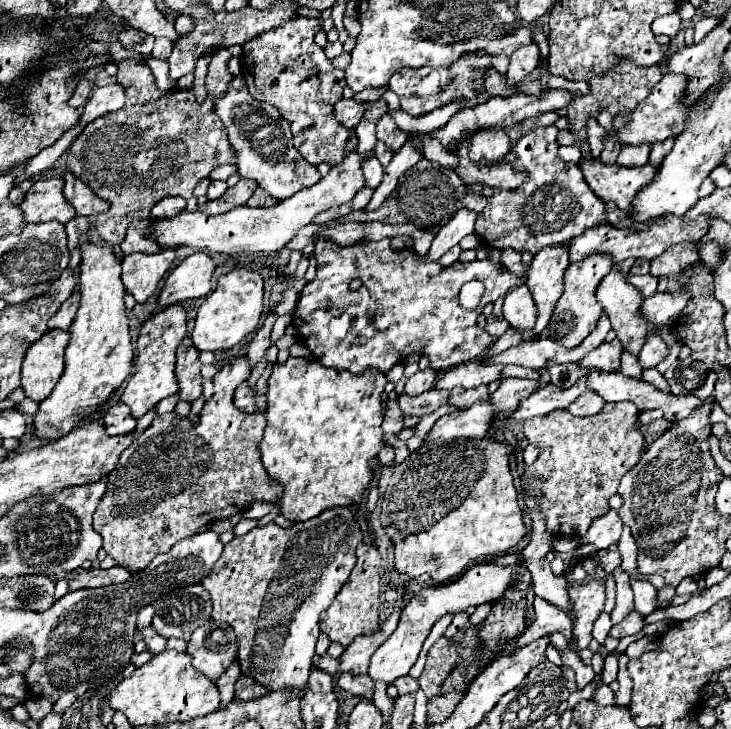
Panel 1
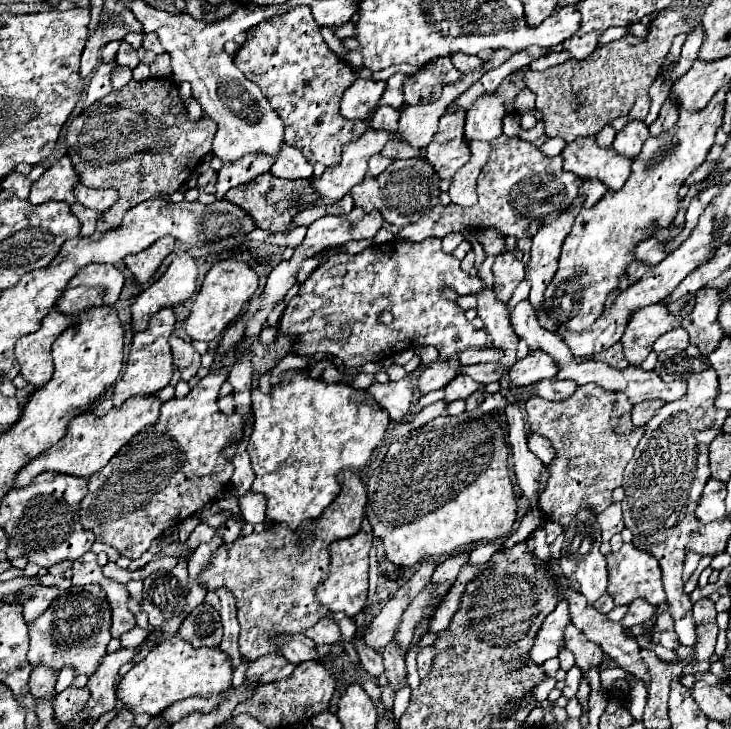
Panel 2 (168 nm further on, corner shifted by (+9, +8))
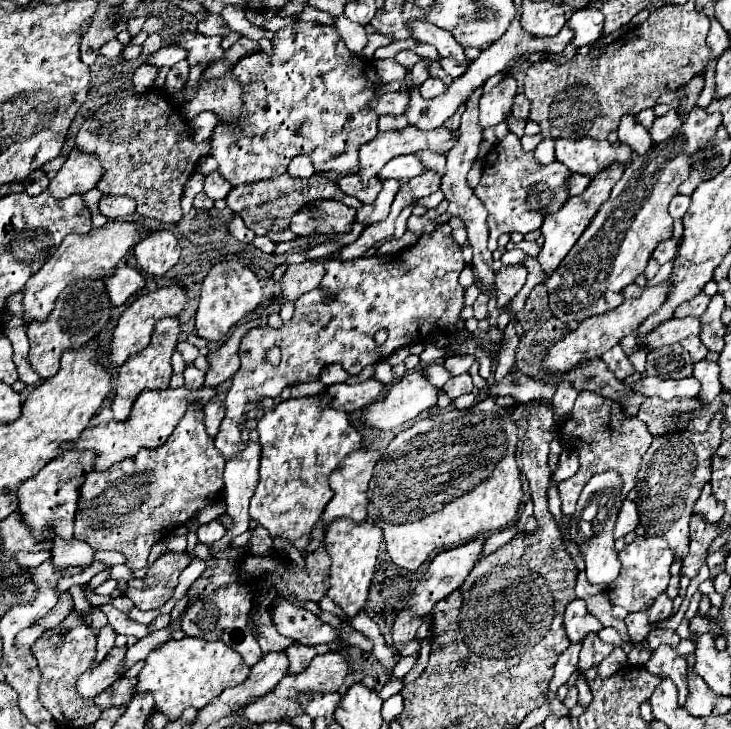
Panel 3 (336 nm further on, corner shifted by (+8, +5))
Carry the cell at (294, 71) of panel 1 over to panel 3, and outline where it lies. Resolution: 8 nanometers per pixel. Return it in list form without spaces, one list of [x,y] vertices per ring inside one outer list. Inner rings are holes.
[[[294,22],[286,28],[280,28],[278,30],[278,36],[272,40],[274,44],[274,56],[268,56],[264,52],[258,52],[258,54],[252,54],[248,58],[242,58],[242,62],[238,62],[232,70],[232,76],[242,84],[244,92],[242,92],[242,102],[244,102],[244,108],[242,108],[242,116],[240,116],[240,128],[232,128],[232,126],[226,126],[222,120],[218,120],[218,126],[214,128],[212,132],[212,138],[210,138],[210,144],[212,144],[212,150],[210,150],[210,156],[216,158],[216,162],[220,164],[218,166],[218,172],[224,174],[224,178],[230,180],[232,186],[240,186],[240,184],[248,184],[248,182],[258,182],[258,180],[268,180],[268,178],[276,178],[280,174],[284,174],[288,170],[288,164],[290,160],[296,156],[296,154],[306,154],[312,158],[314,162],[314,168],[318,172],[338,172],[338,174],[346,174],[346,172],[356,172],[358,170],[358,150],[362,144],[370,142],[374,138],[374,134],[378,134],[378,114],[370,108],[370,102],[380,96],[380,94],[386,94],[386,92],[398,92],[400,90],[400,84],[398,82],[382,82],[378,72],[376,72],[376,66],[372,60],[364,58],[364,56],[358,56],[358,54],[352,54],[344,40],[338,36],[336,28],[332,26],[322,26],[322,24],[316,24],[316,22]]]

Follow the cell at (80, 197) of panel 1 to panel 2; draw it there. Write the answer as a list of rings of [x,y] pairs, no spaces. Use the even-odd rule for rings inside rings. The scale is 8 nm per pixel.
[[[81,183],[75,185],[73,195],[75,195],[77,203],[81,203],[83,207],[93,209],[97,213],[107,211],[117,201],[117,197],[119,197],[117,191],[111,191],[111,189],[105,189],[105,191],[101,191],[101,189],[89,189],[89,187],[81,185]]]

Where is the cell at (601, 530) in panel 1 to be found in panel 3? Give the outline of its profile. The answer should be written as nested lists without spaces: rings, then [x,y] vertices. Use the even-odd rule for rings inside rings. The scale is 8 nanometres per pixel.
[[[624,500],[622,510],[620,510],[620,514],[618,514],[616,528],[614,528],[614,536],[616,536],[616,538],[624,538],[628,532],[636,530],[638,524],[640,524],[640,516],[638,516],[636,502],[632,502],[632,500]]]

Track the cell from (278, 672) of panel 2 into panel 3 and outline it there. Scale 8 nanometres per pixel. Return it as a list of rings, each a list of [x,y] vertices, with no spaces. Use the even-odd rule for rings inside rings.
[[[294,642],[290,648],[286,648],[286,654],[290,658],[290,674],[300,674],[302,670],[306,670],[310,666],[312,658],[316,656],[316,648]]]

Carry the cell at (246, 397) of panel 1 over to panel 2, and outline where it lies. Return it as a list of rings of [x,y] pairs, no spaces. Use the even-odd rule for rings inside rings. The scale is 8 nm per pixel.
[[[225,381],[223,387],[221,387],[221,393],[219,393],[219,409],[223,413],[233,413],[235,411],[235,401],[233,401],[233,387]]]

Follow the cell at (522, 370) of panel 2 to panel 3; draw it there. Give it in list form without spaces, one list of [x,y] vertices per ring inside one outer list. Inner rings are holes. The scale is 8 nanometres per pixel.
[[[666,282],[654,288],[644,288],[642,298],[624,300],[618,308],[600,314],[598,318],[584,320],[574,332],[566,334],[562,342],[556,342],[554,346],[550,346],[550,350],[546,350],[546,370],[572,370],[574,366],[578,366],[578,362],[602,356],[606,350],[616,346],[624,336],[636,334],[640,322],[646,320],[654,310],[658,310],[658,306],[662,306],[662,298],[666,298]]]

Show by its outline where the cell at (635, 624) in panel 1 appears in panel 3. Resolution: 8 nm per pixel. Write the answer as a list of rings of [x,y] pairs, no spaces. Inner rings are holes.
[[[660,594],[654,602],[654,606],[650,606],[648,616],[652,622],[660,622],[660,620],[666,620],[672,616],[672,608],[674,608],[672,598],[668,598],[668,594]]]

